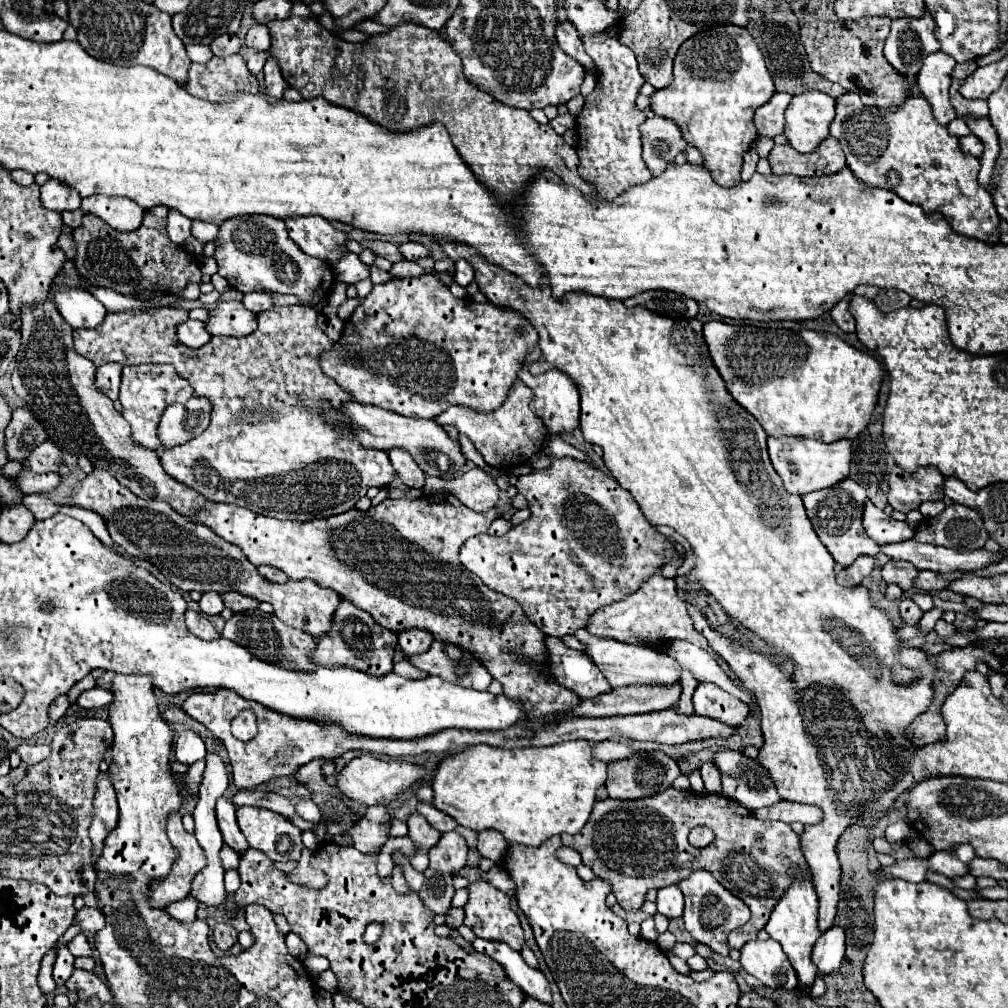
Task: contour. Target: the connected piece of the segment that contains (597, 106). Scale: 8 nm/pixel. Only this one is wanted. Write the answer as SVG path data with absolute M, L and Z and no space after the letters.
M608 30L600 34L588 34L582 38L586 54L594 60L596 66L596 88L592 94L586 96L584 108L576 116L576 130L578 130L578 174L596 186L598 198L610 202L620 192L644 184L652 180L650 170L642 160L642 144L640 144L640 130L638 126L646 120L644 112L636 108L638 88L644 84L642 74L638 72L636 56L630 48L620 44L620 40Z

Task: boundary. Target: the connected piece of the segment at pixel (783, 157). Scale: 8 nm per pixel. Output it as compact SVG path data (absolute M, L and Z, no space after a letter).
M828 136L814 152L800 154L790 144L774 146L768 162L774 174L794 174L794 176L824 176L836 174L846 166L844 152L834 136Z

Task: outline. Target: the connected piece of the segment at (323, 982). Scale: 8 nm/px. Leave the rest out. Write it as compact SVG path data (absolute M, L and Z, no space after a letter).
M332 970L322 972L322 974L318 976L318 986L324 988L324 990L328 990L328 992L336 992L336 988L338 988L338 980L336 980L334 972L332 972Z

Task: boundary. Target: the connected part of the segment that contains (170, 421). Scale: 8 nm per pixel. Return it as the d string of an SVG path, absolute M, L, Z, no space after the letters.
M190 398L186 404L172 404L166 408L158 426L158 438L164 448L174 448L192 440L208 428L208 414L212 406L206 398Z

